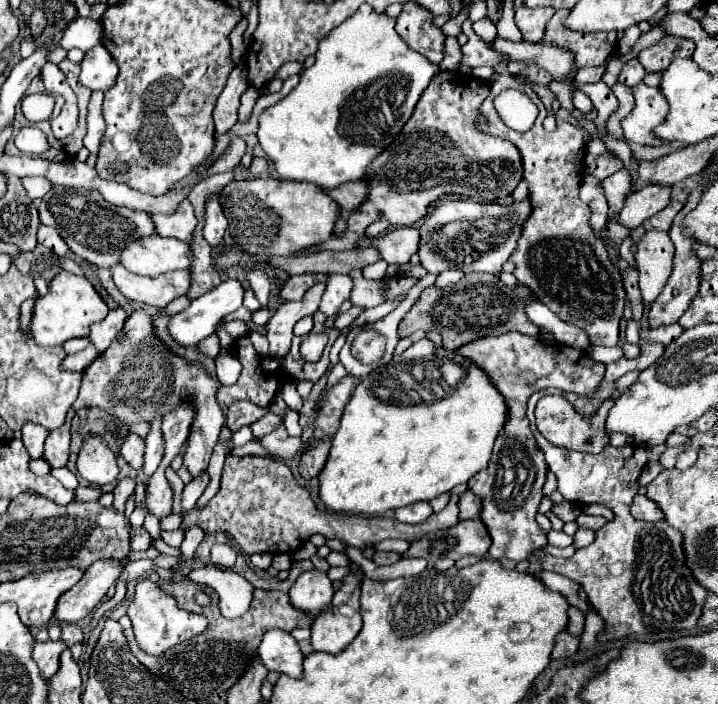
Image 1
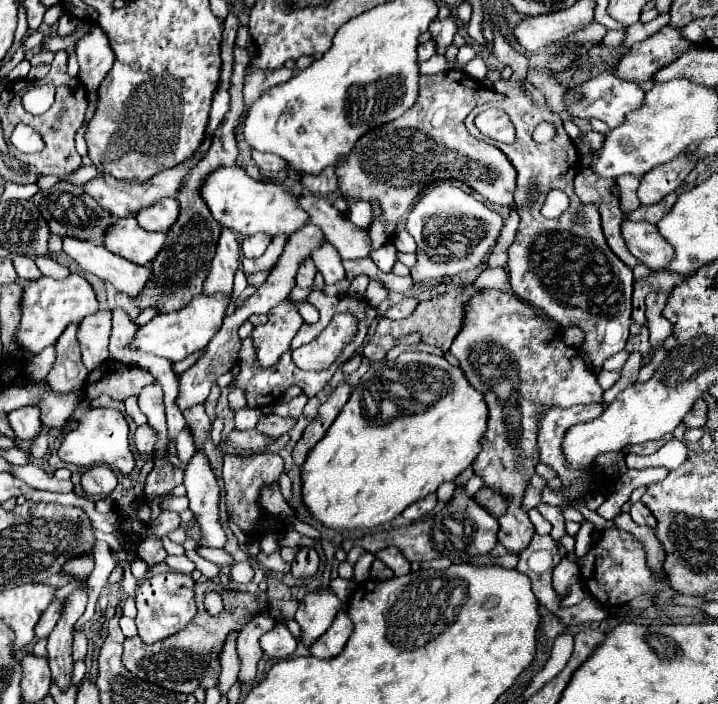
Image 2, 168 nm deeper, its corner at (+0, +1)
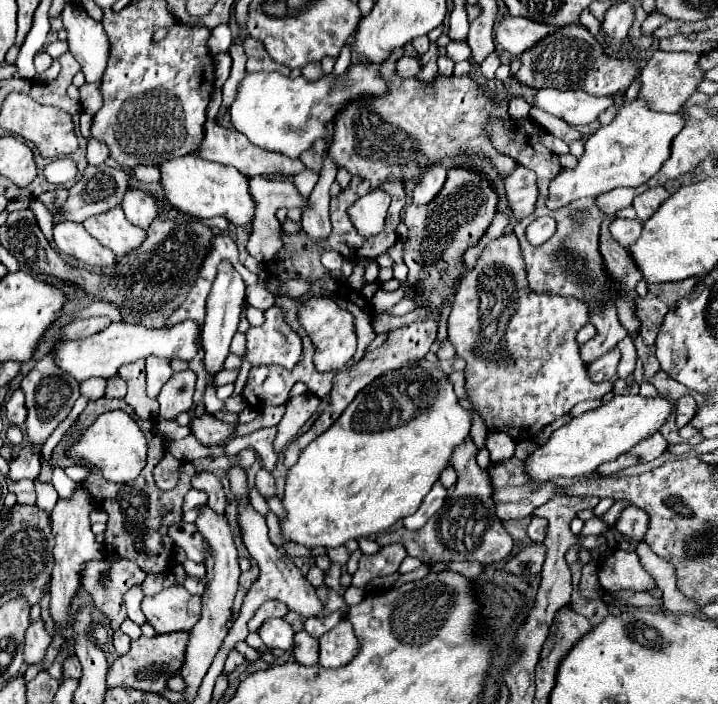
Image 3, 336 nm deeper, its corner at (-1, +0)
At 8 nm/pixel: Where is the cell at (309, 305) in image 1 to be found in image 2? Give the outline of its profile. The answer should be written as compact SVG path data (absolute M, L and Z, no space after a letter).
M284 300L274 306L268 312L268 322L264 326L256 326L252 332L258 362L262 366L272 366L284 352L290 350L290 342L302 324L304 320L294 302Z

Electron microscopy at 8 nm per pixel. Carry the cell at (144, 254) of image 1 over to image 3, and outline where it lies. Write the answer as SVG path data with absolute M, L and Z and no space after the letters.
M115 207L107 213L89 217L83 221L83 227L91 237L95 237L101 245L109 247L117 257L127 255L131 249L137 249L143 243L145 231L131 225L121 207Z

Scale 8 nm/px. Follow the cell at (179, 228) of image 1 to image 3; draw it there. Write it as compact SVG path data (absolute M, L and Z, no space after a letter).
M135 187L127 189L127 193L123 195L121 209L125 217L141 229L147 229L157 215L157 203L153 201L153 197L149 197L145 191Z

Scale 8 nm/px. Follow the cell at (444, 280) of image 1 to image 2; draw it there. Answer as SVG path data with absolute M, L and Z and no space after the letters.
M404 298L402 302L398 302L398 304L394 304L392 308L388 308L386 312L384 312L384 318L390 318L390 320L400 320L400 318L406 318L406 316L410 316L412 312L414 312L414 308L418 306L418 300L416 298Z

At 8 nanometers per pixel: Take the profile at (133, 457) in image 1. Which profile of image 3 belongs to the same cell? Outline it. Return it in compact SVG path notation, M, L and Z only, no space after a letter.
M159 419L157 429L159 429L165 437L171 437L171 439L183 439L183 437L187 437L187 435L191 433L189 427L181 427L177 421L163 421L163 419Z

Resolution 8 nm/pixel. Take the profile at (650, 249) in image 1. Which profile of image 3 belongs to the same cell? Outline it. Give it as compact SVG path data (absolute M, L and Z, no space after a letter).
M615 217L613 225L609 225L611 237L613 237L613 239L615 239L619 245L623 245L623 247L631 245L631 243L633 243L633 241L639 237L641 229L643 229L643 225L641 225L639 221L621 219L621 217Z

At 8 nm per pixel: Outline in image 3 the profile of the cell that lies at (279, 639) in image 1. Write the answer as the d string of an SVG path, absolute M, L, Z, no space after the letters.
M267 619L261 627L259 627L259 635L263 639L263 643L271 649L291 649L293 647L293 629L285 619Z

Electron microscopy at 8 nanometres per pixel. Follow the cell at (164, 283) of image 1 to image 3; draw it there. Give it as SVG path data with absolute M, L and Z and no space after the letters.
M61 221L53 227L53 241L59 251L79 259L81 263L89 267L113 267L117 257L103 245L99 245L97 239L93 239L81 223Z

